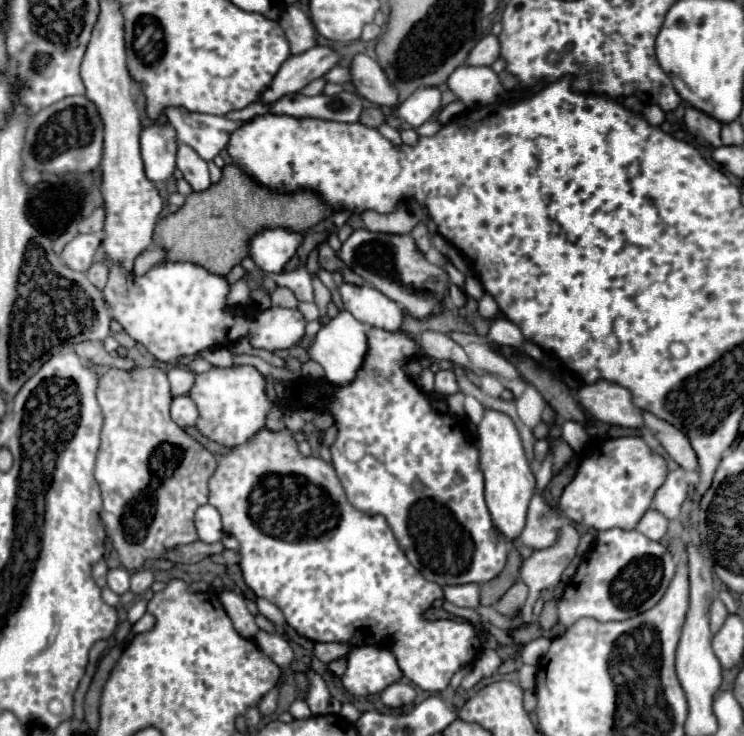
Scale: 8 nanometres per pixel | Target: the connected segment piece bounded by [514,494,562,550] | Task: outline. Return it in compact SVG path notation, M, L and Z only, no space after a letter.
M534 494L526 514L526 526L520 536L514 540L514 546L530 546L534 550L542 550L558 538L558 526L562 526L560 514L550 508L540 494Z

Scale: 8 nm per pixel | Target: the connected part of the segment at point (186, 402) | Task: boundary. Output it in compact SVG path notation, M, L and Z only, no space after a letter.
M178 396L178 398L174 398L174 400L172 400L172 410L170 410L170 414L172 414L172 420L174 420L178 426L182 426L182 428L194 426L194 422L196 422L196 418L198 418L198 410L196 410L194 402L192 402L188 396Z

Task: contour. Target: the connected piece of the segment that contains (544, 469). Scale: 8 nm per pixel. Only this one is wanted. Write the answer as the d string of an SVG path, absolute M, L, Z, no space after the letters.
M552 452L546 456L546 460L540 464L536 472L536 492L542 492L552 478Z

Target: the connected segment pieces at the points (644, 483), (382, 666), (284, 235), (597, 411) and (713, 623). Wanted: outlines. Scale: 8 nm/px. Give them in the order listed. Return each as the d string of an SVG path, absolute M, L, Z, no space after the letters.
M610 438L604 440L594 454L582 460L574 480L562 492L560 506L570 520L582 526L596 530L632 530L650 508L654 492L662 486L664 478L664 458L654 454L642 438Z
M364 646L352 648L348 654L348 668L342 676L342 684L352 696L368 696L382 692L400 678L402 672L388 648Z
M264 228L248 240L248 256L258 270L266 274L282 274L290 258L304 242L304 232L290 228Z
M598 380L578 388L578 402L594 420L614 426L642 428L642 412L632 404L630 392L614 382Z
M714 600L712 608L710 608L710 628L712 628L714 634L722 628L726 618L728 618L728 610L726 610L724 602L722 600Z

